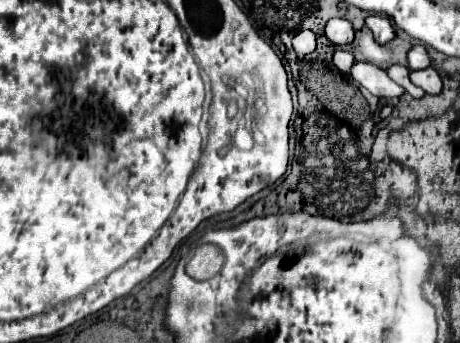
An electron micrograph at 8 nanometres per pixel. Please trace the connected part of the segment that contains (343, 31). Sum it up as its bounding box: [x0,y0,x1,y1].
[326,18,354,46]

